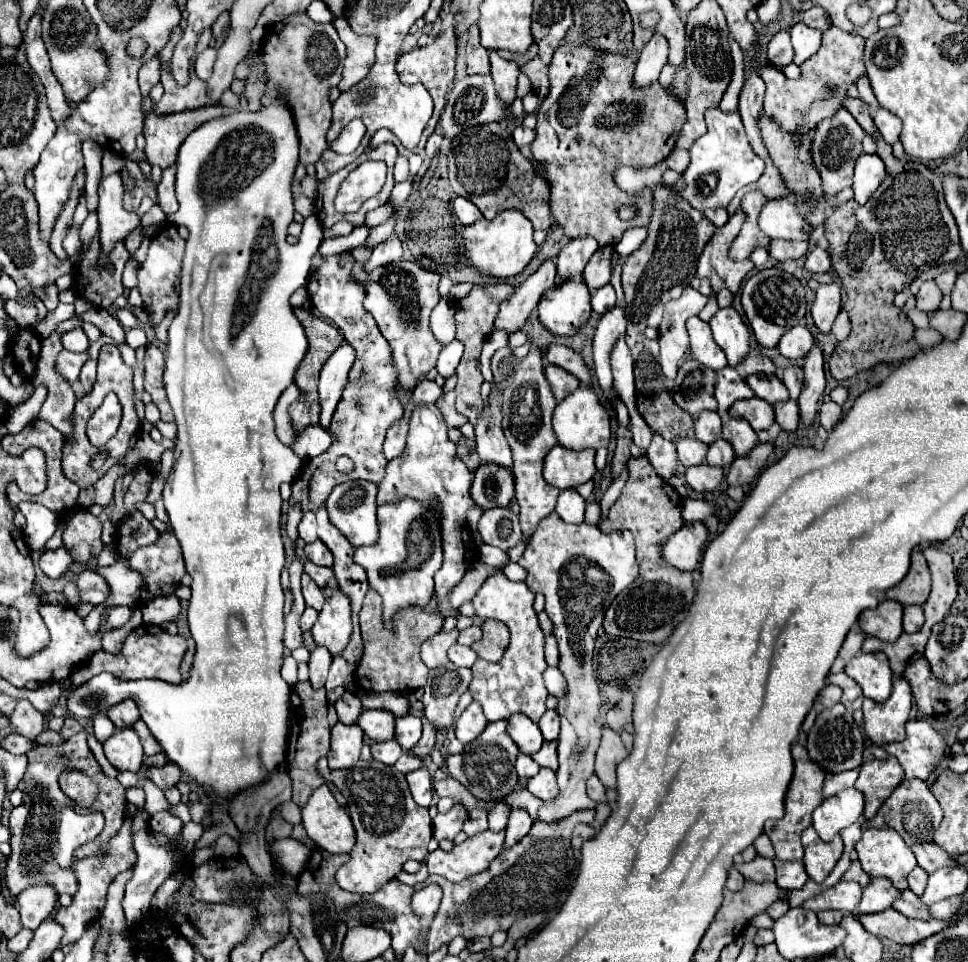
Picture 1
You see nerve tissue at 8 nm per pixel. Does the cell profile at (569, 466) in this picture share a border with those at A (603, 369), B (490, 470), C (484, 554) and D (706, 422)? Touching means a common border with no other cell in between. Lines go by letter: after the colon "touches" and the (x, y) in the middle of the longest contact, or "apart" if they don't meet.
A: apart
B: apart
C: apart
D: apart

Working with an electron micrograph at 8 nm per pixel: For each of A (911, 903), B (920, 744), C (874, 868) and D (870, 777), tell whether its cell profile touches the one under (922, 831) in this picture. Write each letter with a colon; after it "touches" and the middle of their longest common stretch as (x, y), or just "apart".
A: apart
B: touches (915, 778)
C: touches (894, 831)
D: touches (885, 799)

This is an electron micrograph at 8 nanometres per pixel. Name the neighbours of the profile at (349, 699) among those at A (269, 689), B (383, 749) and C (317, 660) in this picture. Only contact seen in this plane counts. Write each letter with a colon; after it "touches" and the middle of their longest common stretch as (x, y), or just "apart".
A: apart
B: apart
C: apart

